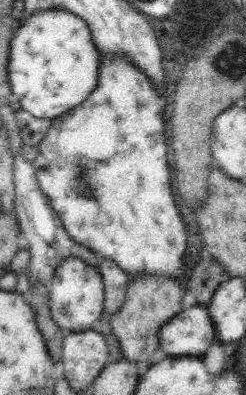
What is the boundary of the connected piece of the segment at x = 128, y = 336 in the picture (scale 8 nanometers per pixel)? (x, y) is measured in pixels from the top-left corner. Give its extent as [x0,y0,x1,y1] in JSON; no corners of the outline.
[111,274,185,363]

